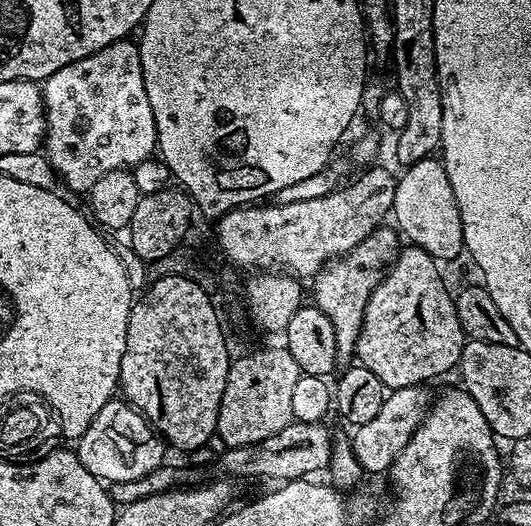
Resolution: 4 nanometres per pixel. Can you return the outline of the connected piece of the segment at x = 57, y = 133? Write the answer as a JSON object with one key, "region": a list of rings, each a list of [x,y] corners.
{"region":[[[128,38],[115,40],[110,46],[92,52],[78,62],[62,66],[62,70],[50,74],[47,80],[43,81],[42,95],[46,125],[43,151],[57,177],[63,182],[65,180],[74,191],[81,194],[91,192],[94,182],[98,182],[102,174],[127,165],[128,123],[131,120],[147,121],[152,115],[150,100],[146,98],[144,89],[140,50]]]}

